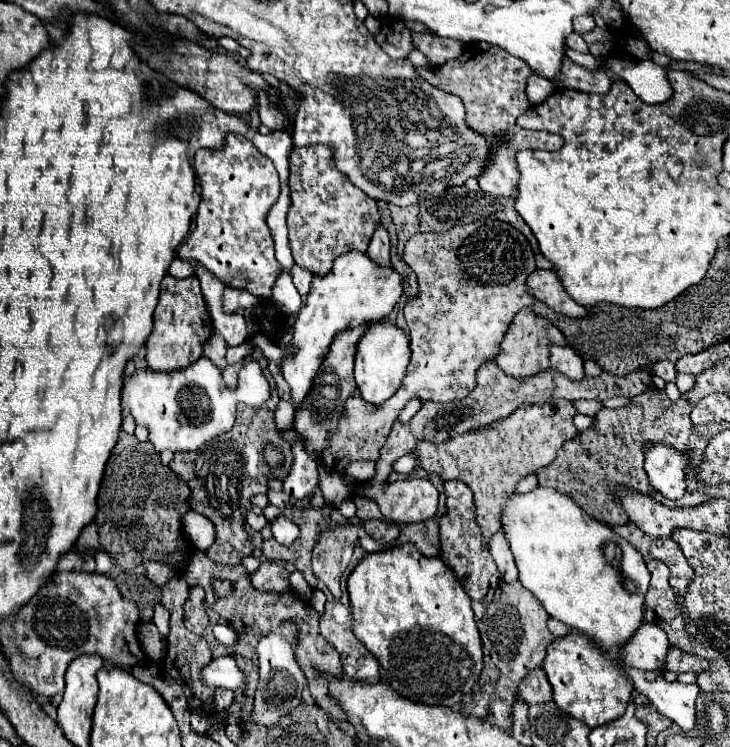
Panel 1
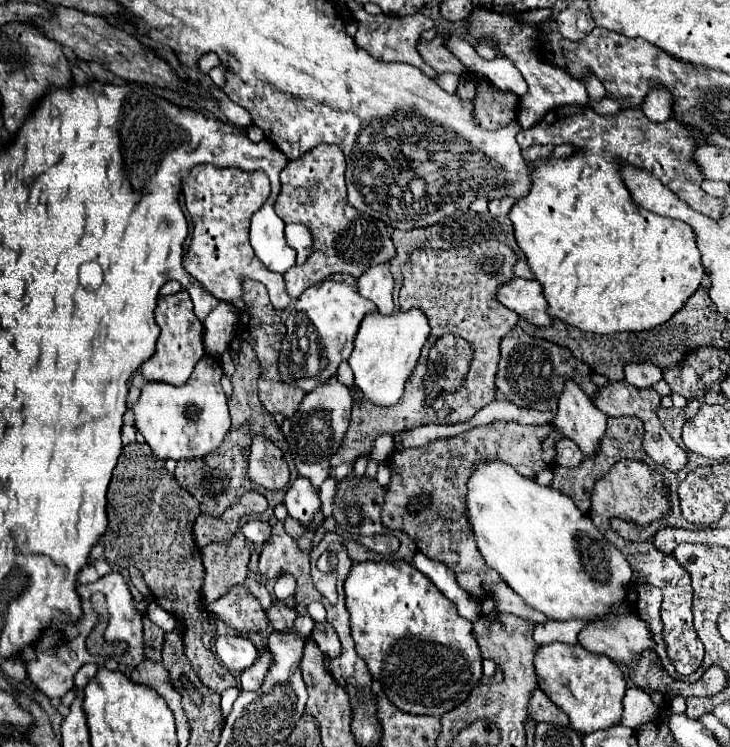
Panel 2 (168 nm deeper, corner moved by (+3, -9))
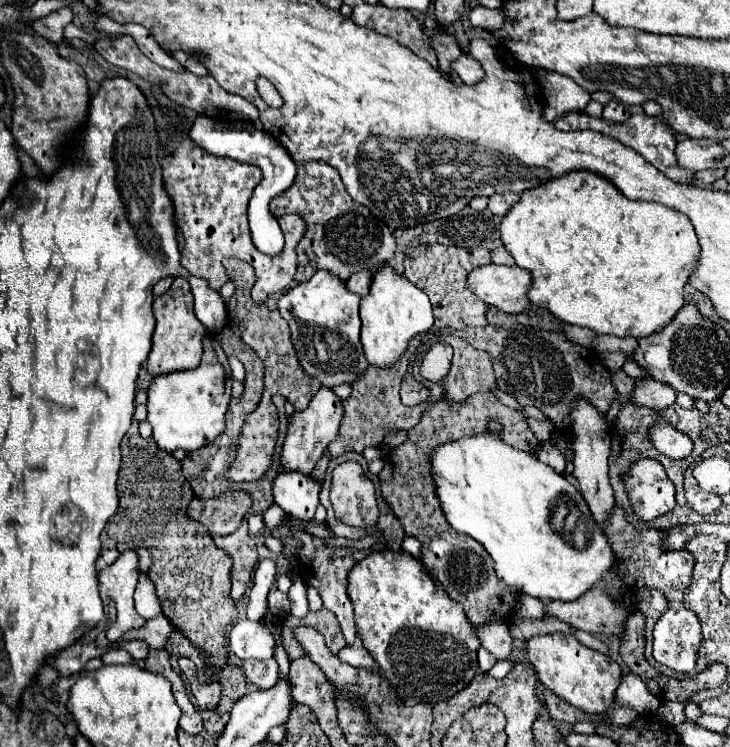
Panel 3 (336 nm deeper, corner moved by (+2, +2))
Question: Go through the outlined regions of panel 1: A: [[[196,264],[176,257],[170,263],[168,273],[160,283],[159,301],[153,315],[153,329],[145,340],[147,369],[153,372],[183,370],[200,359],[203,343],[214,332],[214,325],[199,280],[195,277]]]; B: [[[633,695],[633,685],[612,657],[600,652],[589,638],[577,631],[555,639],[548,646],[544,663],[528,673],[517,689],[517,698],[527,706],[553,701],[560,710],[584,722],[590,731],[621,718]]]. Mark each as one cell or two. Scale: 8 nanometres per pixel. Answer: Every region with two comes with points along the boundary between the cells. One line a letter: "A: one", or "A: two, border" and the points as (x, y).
A: two, border (168, 273), (175, 277), (194, 277)
B: two, border (541, 666), (551, 687), (551, 700)

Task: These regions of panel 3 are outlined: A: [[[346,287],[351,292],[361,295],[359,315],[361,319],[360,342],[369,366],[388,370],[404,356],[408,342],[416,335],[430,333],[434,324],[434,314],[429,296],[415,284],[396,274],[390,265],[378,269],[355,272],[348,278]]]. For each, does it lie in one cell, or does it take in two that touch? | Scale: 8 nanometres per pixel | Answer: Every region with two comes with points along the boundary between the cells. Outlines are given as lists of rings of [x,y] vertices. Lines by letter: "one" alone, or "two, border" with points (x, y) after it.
A: two, border (374, 270), (369, 291), (362, 297)

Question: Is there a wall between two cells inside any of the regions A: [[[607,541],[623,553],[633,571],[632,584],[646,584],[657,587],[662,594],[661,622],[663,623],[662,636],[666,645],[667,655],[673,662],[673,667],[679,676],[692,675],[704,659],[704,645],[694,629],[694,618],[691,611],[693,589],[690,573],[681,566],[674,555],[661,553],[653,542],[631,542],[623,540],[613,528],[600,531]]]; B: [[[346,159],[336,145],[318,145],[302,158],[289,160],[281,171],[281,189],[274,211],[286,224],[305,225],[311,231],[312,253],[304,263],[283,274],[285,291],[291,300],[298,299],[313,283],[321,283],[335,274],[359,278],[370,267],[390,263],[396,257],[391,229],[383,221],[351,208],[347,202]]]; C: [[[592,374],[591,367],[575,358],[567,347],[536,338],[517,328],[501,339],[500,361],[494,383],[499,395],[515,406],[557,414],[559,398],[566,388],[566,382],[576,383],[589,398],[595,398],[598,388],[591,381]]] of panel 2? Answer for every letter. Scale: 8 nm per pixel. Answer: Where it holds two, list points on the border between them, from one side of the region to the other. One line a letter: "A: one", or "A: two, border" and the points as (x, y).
A: one
B: one
C: one

